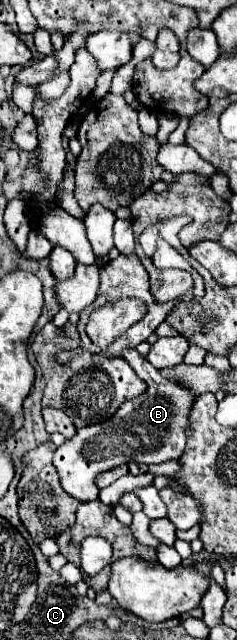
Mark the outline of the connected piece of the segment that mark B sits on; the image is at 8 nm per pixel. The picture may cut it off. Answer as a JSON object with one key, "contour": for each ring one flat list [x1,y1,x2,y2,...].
{"contour":[[125,350,123,358,137,372,137,376,147,382,145,394,123,402,113,414,113,418,77,430,77,434,63,446,59,446,53,456,53,464,59,472,61,486,65,488,65,492,69,492,75,498,81,498,83,502,97,498,99,488,95,484,95,478,101,472,113,470,129,462,151,465,177,460,183,456,187,446,189,414,195,396,175,380,161,376,161,370,149,364,137,350]]}

